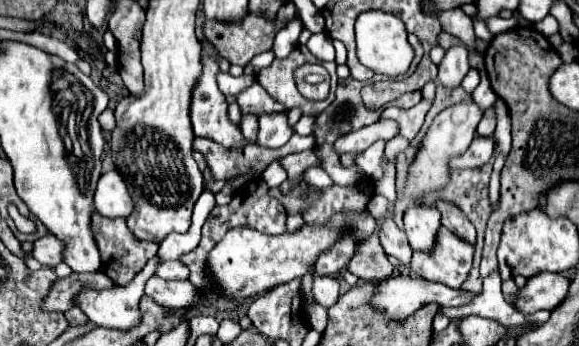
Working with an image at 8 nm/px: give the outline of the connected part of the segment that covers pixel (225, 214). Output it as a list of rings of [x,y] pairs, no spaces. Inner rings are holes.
[[[256,178],[256,180],[248,182],[248,184],[244,184],[242,188],[238,188],[228,206],[214,206],[214,210],[210,212],[208,220],[202,226],[200,244],[192,252],[180,256],[180,262],[184,266],[188,266],[188,270],[190,270],[190,278],[188,280],[192,284],[196,284],[196,286],[208,284],[208,276],[204,276],[204,260],[206,260],[210,248],[214,246],[214,240],[220,240],[226,234],[226,230],[232,230],[232,228],[238,228],[238,226],[260,230],[260,232],[269,235],[280,235],[286,232],[286,210],[284,210],[284,206],[278,200],[268,196],[268,186],[266,186],[266,182],[262,178]]]

